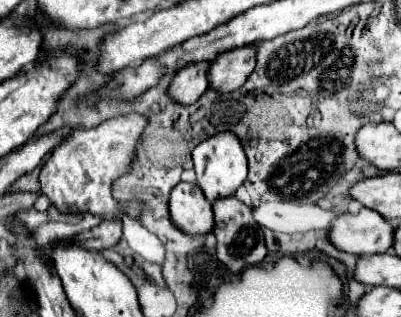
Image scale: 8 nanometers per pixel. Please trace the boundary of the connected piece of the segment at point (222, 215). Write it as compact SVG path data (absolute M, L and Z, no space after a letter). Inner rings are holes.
M234 195L228 199L218 199L212 205L214 209L214 235L216 235L216 257L220 263L224 263L232 273L244 271L246 265L256 265L266 257L266 245L264 245L264 233L260 225L252 219L252 209L244 203L240 203Z

